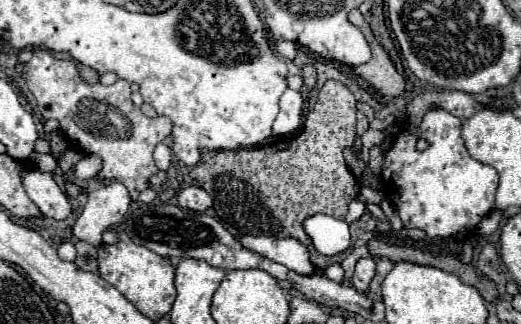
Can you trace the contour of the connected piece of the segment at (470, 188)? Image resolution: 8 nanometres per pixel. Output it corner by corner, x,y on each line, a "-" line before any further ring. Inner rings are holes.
429,109
423,115
421,123
413,129
401,131
399,137
395,139
395,143
391,145
391,149
385,153
383,167
381,167
385,195
395,205
395,209
407,229
421,229
431,237
467,239
475,231
477,223
493,209
499,175
491,165
479,163
467,153
467,147
461,139
461,125
463,125
463,121
455,115
451,115
449,111
-
421,137
427,139
431,143
431,147
425,151
415,151
415,143

